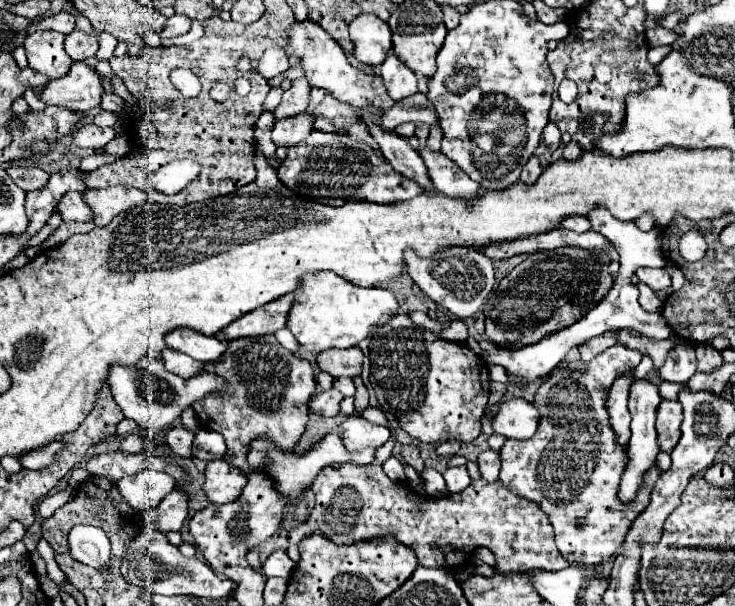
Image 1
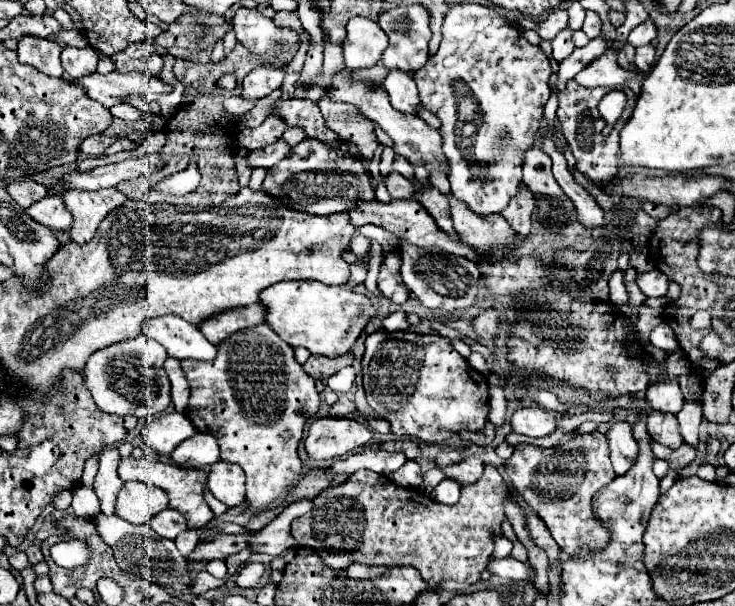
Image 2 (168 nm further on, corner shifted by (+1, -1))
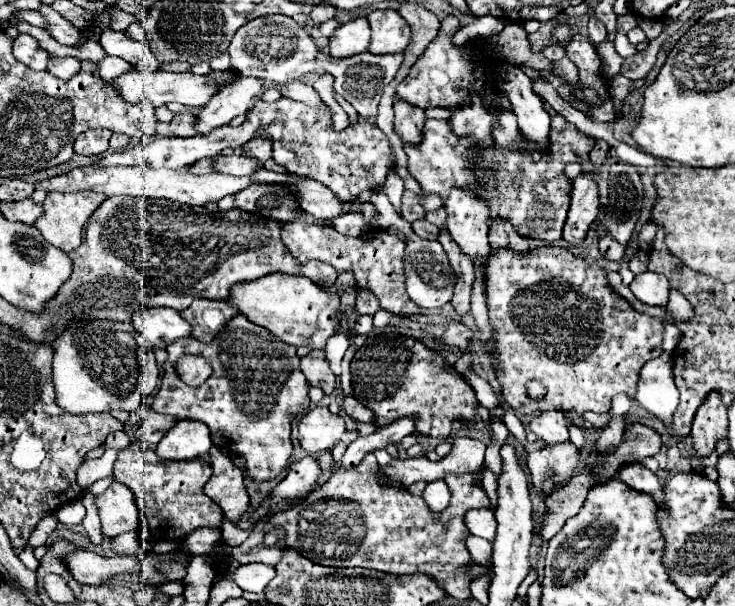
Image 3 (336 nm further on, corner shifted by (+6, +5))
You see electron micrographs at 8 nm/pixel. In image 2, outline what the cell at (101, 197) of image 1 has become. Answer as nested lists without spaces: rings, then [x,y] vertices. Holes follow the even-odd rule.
[[[117,188],[105,190],[69,190],[61,194],[65,208],[69,208],[73,216],[73,224],[69,226],[69,238],[75,244],[89,244],[99,222],[117,206],[121,206],[127,198]]]

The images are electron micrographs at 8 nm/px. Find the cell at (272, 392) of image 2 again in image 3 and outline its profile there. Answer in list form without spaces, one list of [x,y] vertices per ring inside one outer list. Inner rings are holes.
[[[238,314],[216,334],[212,342],[206,344],[188,336],[172,342],[166,348],[166,352],[168,352],[168,362],[164,364],[162,386],[154,398],[152,408],[156,412],[172,414],[180,420],[190,418],[204,422],[210,428],[214,446],[226,450],[232,456],[242,456],[246,460],[244,474],[252,482],[266,482],[280,476],[286,470],[288,458],[292,454],[292,440],[290,440],[292,420],[296,414],[310,408],[310,398],[308,398],[310,384],[300,370],[298,364],[300,358],[296,356],[296,348],[280,342],[274,334],[268,334],[268,330],[264,330],[262,326],[252,324],[244,314]],[[188,354],[202,356],[212,366],[212,376],[202,386],[188,386],[176,374],[176,362]]]

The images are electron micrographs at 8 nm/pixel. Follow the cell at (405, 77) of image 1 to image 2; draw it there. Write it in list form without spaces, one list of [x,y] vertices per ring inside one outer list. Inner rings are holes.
[[[391,70],[383,84],[385,92],[389,94],[389,102],[395,110],[405,114],[415,114],[419,106],[419,92],[411,74],[401,70]]]

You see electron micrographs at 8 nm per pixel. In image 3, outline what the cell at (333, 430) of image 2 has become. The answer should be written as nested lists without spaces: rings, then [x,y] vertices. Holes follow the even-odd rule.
[[[316,406],[310,410],[308,416],[300,420],[298,440],[300,446],[310,456],[316,456],[338,444],[344,432],[346,432],[346,422],[342,416],[332,414],[326,406]]]

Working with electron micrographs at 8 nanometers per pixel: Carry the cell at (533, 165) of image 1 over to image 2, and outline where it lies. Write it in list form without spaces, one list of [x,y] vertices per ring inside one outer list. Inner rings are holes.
[[[521,184],[517,196],[513,196],[513,200],[507,204],[505,210],[501,210],[501,216],[511,224],[511,228],[519,234],[519,236],[529,236],[531,234],[531,216],[535,210],[535,200],[533,200],[533,192]]]

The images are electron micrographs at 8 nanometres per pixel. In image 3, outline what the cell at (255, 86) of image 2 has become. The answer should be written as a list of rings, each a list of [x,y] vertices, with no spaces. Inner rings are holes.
[[[238,76],[232,84],[224,86],[200,112],[198,130],[202,134],[208,134],[212,128],[228,124],[234,116],[246,114],[254,96],[258,96],[258,92],[262,90],[262,84],[264,82],[260,78]]]

